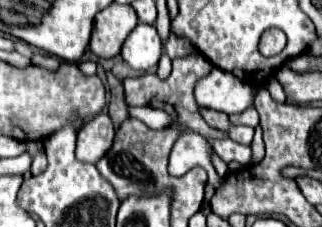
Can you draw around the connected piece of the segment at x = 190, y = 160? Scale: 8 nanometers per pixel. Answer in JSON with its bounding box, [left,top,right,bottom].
[169,132,223,190]

